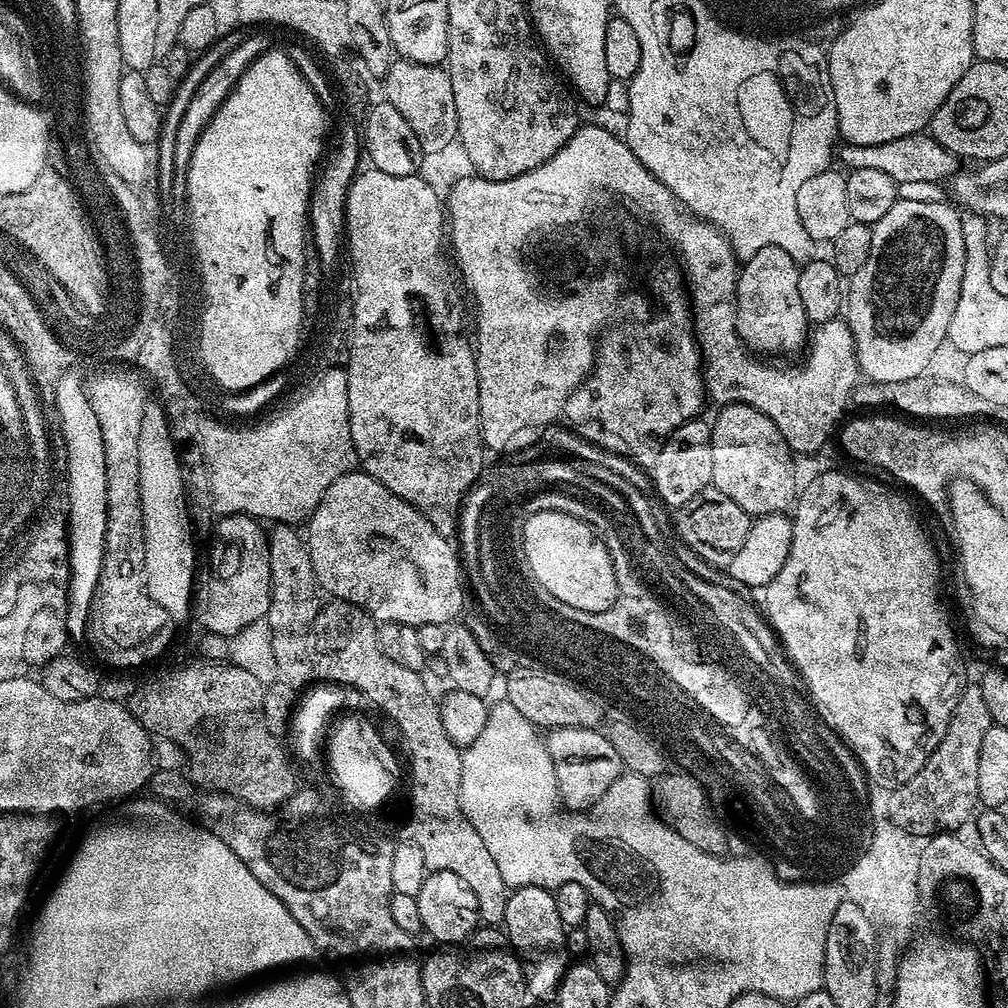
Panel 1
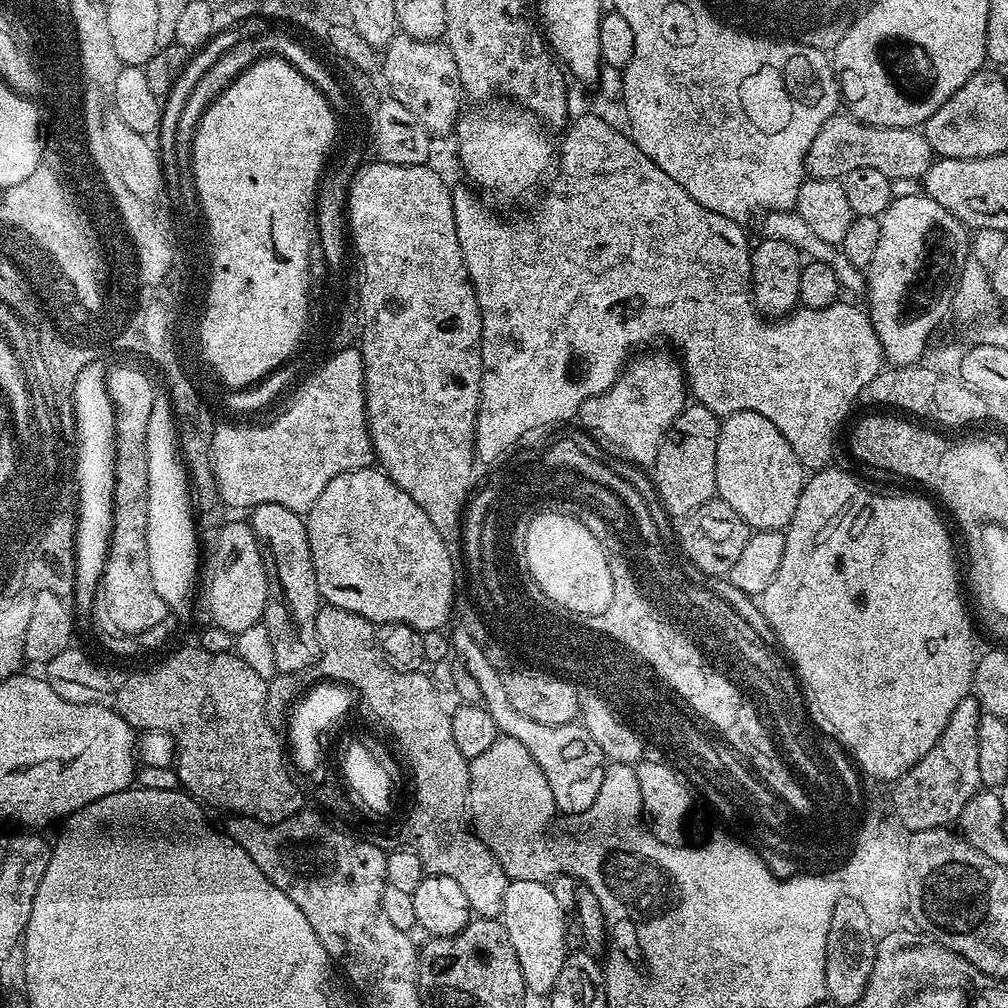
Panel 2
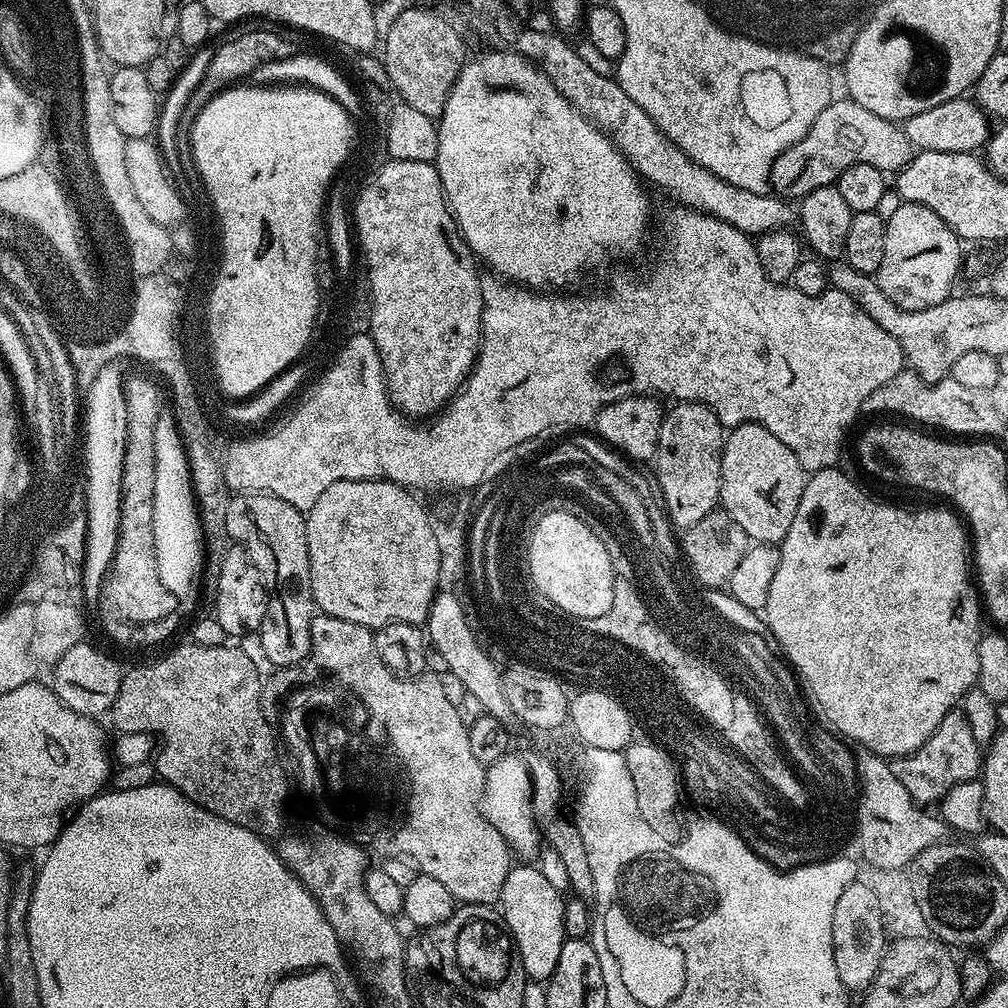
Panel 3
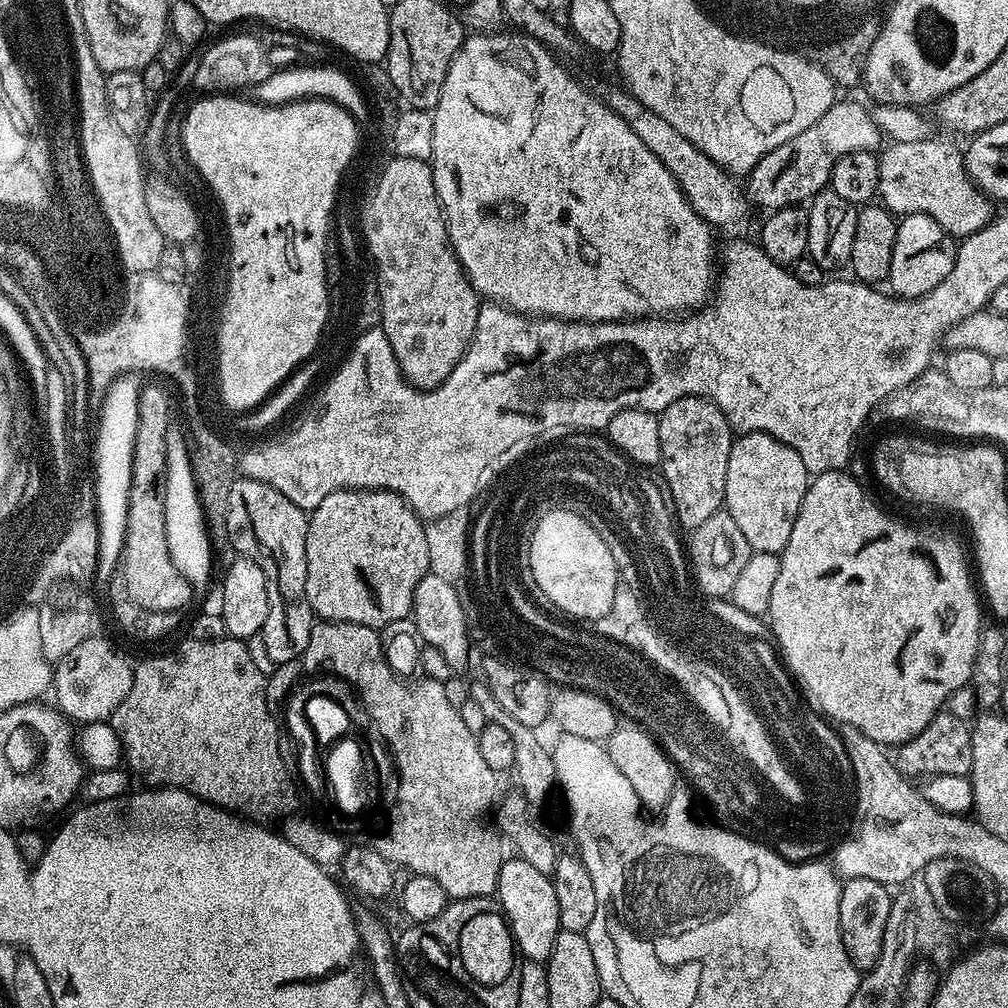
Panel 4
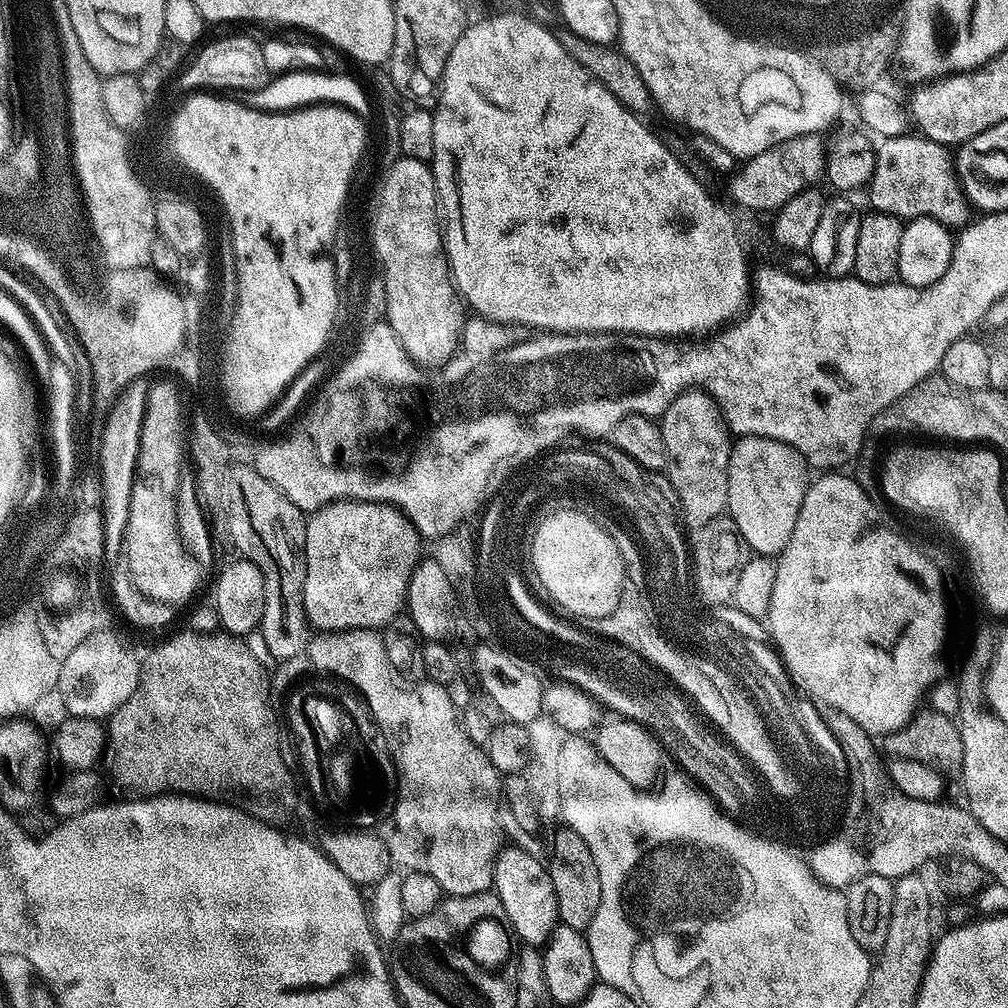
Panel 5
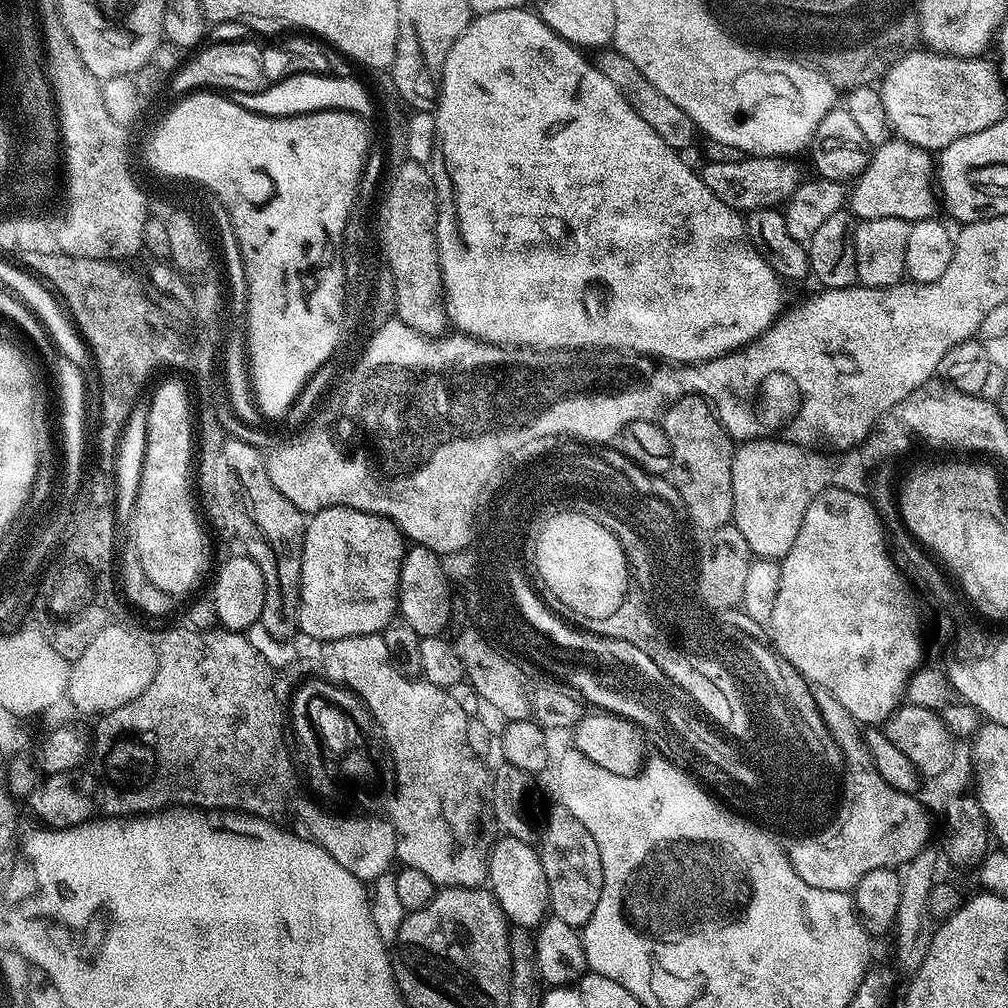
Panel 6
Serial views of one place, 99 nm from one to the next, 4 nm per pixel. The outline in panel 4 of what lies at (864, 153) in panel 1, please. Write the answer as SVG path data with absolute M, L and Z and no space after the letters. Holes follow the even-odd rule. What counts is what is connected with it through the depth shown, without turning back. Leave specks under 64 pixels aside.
M830 105L814 126L802 130L802 134L794 134L794 138L770 150L752 167L746 177L747 197L753 205L758 204L767 210L803 205L829 187L834 162L838 162L842 154L879 149L880 140L882 129L865 105Z

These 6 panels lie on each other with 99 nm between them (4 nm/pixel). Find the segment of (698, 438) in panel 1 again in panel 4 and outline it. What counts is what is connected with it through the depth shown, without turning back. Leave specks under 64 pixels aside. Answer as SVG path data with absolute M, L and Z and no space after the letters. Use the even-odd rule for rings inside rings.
M701 396L678 398L670 402L659 417L658 438L662 442L662 450L658 471L668 483L666 492L675 523L680 528L691 530L702 526L710 514L724 508L726 466L730 462L734 433L722 410L713 400Z

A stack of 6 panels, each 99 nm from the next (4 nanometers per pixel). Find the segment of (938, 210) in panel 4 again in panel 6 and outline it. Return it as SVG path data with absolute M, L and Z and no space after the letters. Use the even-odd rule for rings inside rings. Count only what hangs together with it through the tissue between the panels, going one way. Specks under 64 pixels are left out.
M902 139L885 140L871 153L868 165L851 185L846 201L851 215L857 221L874 218L902 218L909 222L933 219L938 212L938 200L933 188L934 160L928 156L931 155L925 149Z

